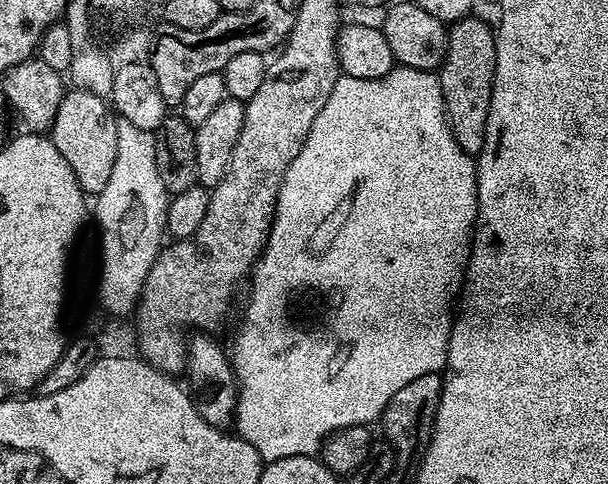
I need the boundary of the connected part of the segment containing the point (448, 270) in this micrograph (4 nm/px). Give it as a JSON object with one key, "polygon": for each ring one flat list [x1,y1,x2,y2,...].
{"polygon":[[395,66,376,80,340,75,337,86,333,86,333,94,329,94,329,102,325,102,317,118,313,118,313,126,297,158,293,158,289,170,285,170,275,203,275,217,271,220,271,233,249,273,251,289,247,292,243,321,231,340,231,348,229,346,230,366,238,384,233,428,242,440,257,450,264,462,315,456,322,449,324,440,334,432,358,424,370,425,371,420,378,421,393,394,409,386,413,378,430,372,442,373,446,369,451,325,463,290,463,275,467,273,471,238,479,213,475,166,476,161,457,146,447,124,441,82,435,72]]}

